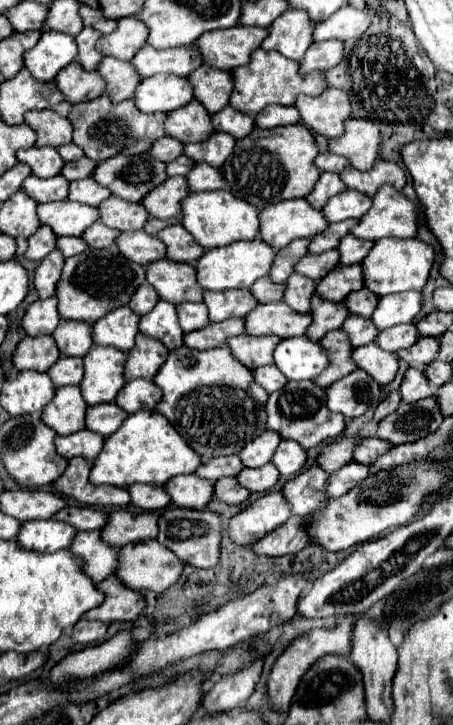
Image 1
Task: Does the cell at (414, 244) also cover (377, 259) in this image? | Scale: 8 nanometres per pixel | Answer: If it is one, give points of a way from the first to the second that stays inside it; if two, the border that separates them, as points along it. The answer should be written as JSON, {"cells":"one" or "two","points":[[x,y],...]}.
{"cells":"one","points":[[394,251]]}

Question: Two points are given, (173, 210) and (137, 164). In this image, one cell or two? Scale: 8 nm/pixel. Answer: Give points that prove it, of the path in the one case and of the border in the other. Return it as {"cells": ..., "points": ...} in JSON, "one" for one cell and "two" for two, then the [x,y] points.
{"cells":"two","points":[[141,202],[143,197],[146,197],[147,193],[151,192],[151,189],[163,184],[168,178]]}

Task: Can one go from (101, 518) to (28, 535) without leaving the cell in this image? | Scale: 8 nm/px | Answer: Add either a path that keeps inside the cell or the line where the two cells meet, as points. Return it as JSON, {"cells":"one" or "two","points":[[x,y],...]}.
{"cells":"two","points":[[52,518],[56,519],[57,521],[62,521],[64,524],[69,524],[72,528],[78,530]]}

